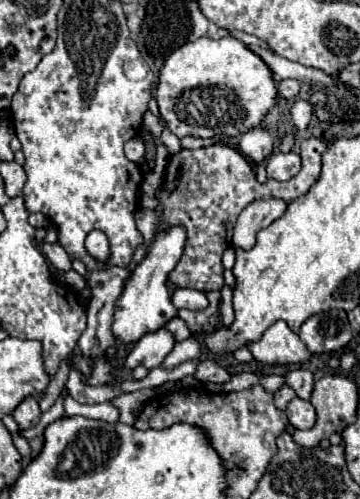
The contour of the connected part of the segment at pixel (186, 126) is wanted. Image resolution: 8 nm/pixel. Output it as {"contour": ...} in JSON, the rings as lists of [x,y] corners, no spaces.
{"contour":[[[223,37],[223,39],[195,39],[191,43],[185,43],[177,51],[173,51],[159,77],[157,93],[155,99],[159,103],[159,111],[167,127],[179,137],[197,137],[197,139],[207,139],[207,137],[239,137],[251,129],[261,127],[265,121],[267,113],[279,103],[279,91],[277,91],[277,81],[273,79],[273,71],[269,65],[253,53],[243,41],[235,37]]]}

